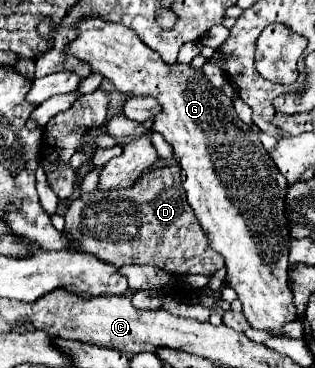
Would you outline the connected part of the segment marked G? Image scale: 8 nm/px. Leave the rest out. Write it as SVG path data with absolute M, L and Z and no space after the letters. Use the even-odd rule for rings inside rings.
M83 17L77 23L77 39L67 43L67 55L73 55L91 65L91 71L107 77L117 91L129 95L151 95L155 97L163 111L157 115L153 131L161 133L175 151L175 159L181 167L181 183L187 193L187 201L195 211L205 235L209 237L209 245L225 259L227 281L239 295L243 303L243 315L255 329L271 329L275 335L281 335L281 327L287 321L293 321L295 305L293 293L287 285L287 257L289 257L289 219L285 209L285 195L289 191L287 179L279 173L271 155L263 149L259 135L255 135L235 113L233 101L221 93L221 89L213 87L201 69L191 65L173 63L167 65L157 55L157 51L145 47L141 39L137 39L135 31L121 23L109 23L101 17Z

